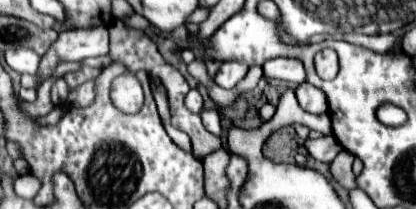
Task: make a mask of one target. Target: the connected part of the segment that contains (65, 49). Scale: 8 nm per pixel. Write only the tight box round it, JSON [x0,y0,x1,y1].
[22,27,109,87]

